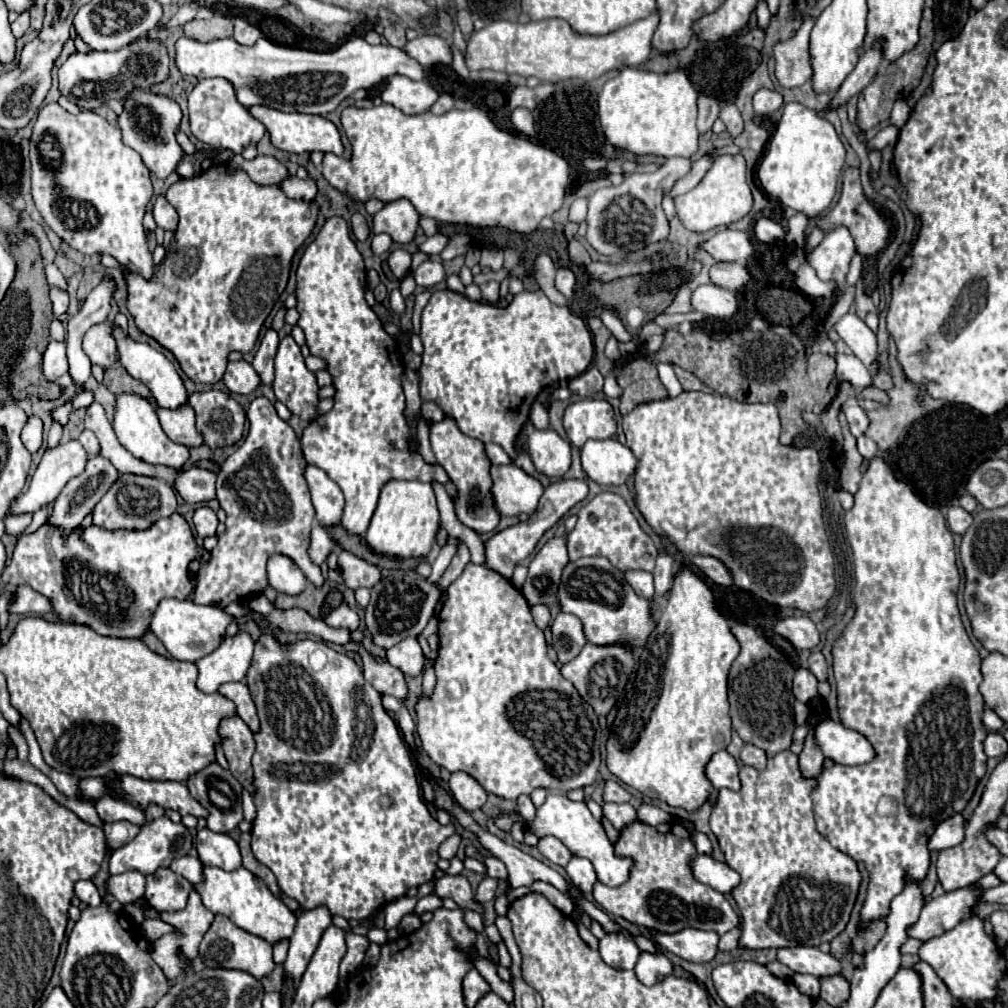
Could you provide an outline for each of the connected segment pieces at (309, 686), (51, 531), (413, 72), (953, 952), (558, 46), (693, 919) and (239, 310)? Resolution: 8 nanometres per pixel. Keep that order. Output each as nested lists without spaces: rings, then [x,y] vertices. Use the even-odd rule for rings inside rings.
[[[261,633],[259,639],[255,641],[255,653],[251,667],[247,671],[247,685],[251,691],[251,697],[257,707],[257,715],[261,721],[259,731],[255,733],[255,743],[257,749],[253,753],[253,787],[255,787],[255,807],[257,815],[253,819],[253,829],[251,829],[251,849],[253,855],[259,863],[267,865],[275,877],[279,887],[283,889],[285,895],[293,897],[299,901],[299,905],[305,911],[317,909],[317,907],[327,907],[333,915],[341,915],[345,919],[365,919],[369,917],[371,911],[403,897],[411,887],[419,887],[427,881],[431,881],[435,869],[437,869],[437,859],[439,859],[439,845],[455,833],[455,825],[449,821],[447,825],[441,825],[437,819],[431,817],[423,797],[421,797],[421,787],[419,787],[419,773],[413,761],[413,755],[409,753],[409,747],[405,747],[405,741],[401,739],[397,723],[387,715],[387,711],[381,707],[381,695],[363,679],[363,671],[355,665],[355,661],[345,655],[333,651],[329,645],[323,641],[313,641],[313,639],[299,639],[295,643],[281,643],[273,633]],[[315,655],[323,655],[325,663],[321,667],[313,667]]]
[[[173,513],[171,517],[157,519],[147,529],[117,529],[109,531],[97,525],[91,525],[87,529],[77,527],[69,535],[63,535],[63,529],[51,523],[43,523],[35,533],[21,535],[13,559],[3,571],[1,581],[5,585],[29,585],[39,595],[47,597],[51,601],[53,613],[59,617],[61,623],[81,623],[91,627],[95,633],[105,637],[121,637],[121,639],[141,639],[145,633],[149,633],[151,617],[165,597],[175,599],[189,599],[195,589],[195,575],[191,575],[189,565],[191,561],[199,559],[201,563],[207,563],[211,557],[211,551],[197,545],[191,525],[185,521],[181,513]],[[69,561],[79,561],[93,571],[99,571],[103,575],[115,575],[123,579],[127,593],[133,595],[133,605],[125,611],[127,621],[113,623],[103,617],[95,617],[95,613],[87,607],[81,607],[71,593],[71,587],[65,581],[65,571]]]
[[[181,37],[177,41],[175,65],[183,75],[199,79],[227,79],[235,87],[237,101],[245,107],[265,105],[279,111],[297,111],[321,117],[335,111],[337,105],[357,89],[371,89],[391,75],[405,75],[415,81],[425,79],[423,67],[405,51],[391,45],[369,45],[363,37],[351,37],[339,49],[327,53],[277,45],[265,37],[251,47],[239,45],[233,39],[199,43],[195,39]]]
[[[975,913],[965,917],[955,929],[923,941],[919,957],[935,969],[955,999],[995,999],[999,993],[999,981],[1007,973],[1003,951],[985,933],[983,919]]]
[[[659,15],[635,21],[609,35],[579,35],[563,19],[529,21],[527,25],[511,21],[493,21],[491,25],[473,31],[467,39],[463,53],[465,65],[471,73],[491,69],[507,75],[537,77],[541,81],[563,81],[563,79],[597,79],[607,71],[619,67],[637,67],[651,57],[651,35],[659,23]]]
[[[633,821],[621,827],[615,853],[633,859],[631,877],[619,887],[605,887],[595,883],[593,897],[597,905],[615,917],[623,917],[641,927],[655,927],[663,933],[675,933],[685,927],[715,931],[719,935],[731,931],[739,925],[739,915],[733,911],[725,895],[693,877],[691,861],[697,855],[697,849],[689,831],[681,825],[681,835],[675,835],[671,829],[671,822],[653,827],[641,821]]]
[[[211,165],[211,169],[191,179],[179,179],[167,189],[165,197],[179,213],[179,225],[165,259],[155,265],[153,277],[145,279],[135,271],[127,271],[111,255],[103,257],[103,265],[123,271],[127,311],[135,325],[169,349],[191,381],[213,385],[221,381],[231,351],[253,351],[263,321],[287,285],[293,255],[315,227],[317,205],[289,199],[277,185],[259,187],[243,171],[227,173],[223,165]]]

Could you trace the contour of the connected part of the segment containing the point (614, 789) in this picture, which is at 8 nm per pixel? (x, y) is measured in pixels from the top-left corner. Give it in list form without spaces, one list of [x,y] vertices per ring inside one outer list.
[[[607,781],[605,783],[605,791],[603,791],[603,799],[605,801],[613,801],[613,803],[627,803],[631,799],[631,795],[617,781]]]

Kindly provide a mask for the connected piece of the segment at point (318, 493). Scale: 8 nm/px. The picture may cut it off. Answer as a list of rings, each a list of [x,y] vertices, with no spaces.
[[[307,465],[305,479],[311,489],[311,499],[317,511],[317,521],[327,529],[339,525],[343,507],[345,507],[345,499],[343,499],[339,485],[331,481],[325,471],[313,465]]]

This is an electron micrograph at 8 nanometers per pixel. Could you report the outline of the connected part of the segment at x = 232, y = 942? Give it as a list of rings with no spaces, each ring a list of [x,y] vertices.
[[[215,915],[209,931],[205,933],[201,945],[199,945],[199,959],[207,965],[207,967],[223,967],[223,969],[239,969],[245,973],[251,973],[253,977],[261,979],[265,975],[269,975],[275,967],[273,959],[271,959],[271,949],[273,945],[235,927],[227,917],[223,915]]]

